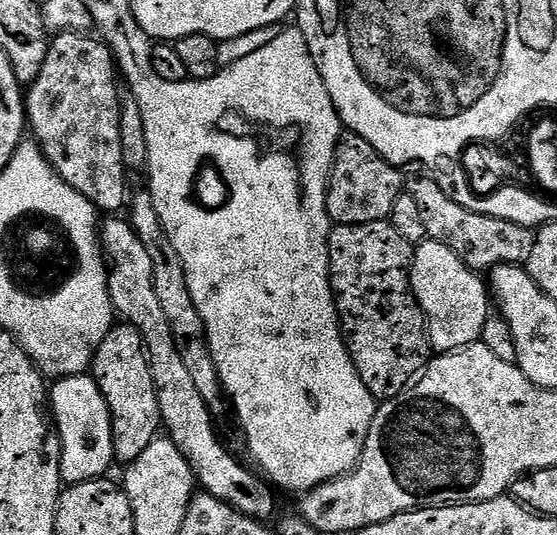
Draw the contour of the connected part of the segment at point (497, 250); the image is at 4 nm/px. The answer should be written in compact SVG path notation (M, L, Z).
M415 162L405 165L404 192L410 195L413 201L417 203L417 209L420 210L429 239L448 246L448 250L452 250L452 254L456 254L471 270L479 274L489 273L502 264L525 265L532 254L532 246L534 245L535 233L531 229L520 226L516 222L508 222L507 220L492 218L484 214L476 214L472 210L468 210L463 204L456 202L454 197L448 195L445 187L439 181L437 184L433 178L435 179L431 169L427 168L424 164Z

